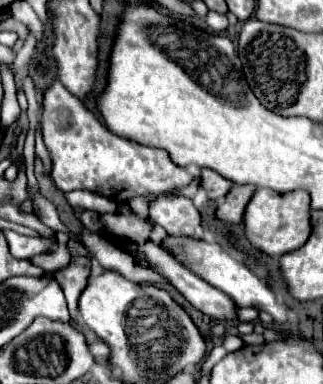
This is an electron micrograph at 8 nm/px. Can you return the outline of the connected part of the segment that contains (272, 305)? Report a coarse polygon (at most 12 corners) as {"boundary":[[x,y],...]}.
{"boundary":[[167,236],[175,260],[237,306],[287,322],[287,306],[215,242]]}

